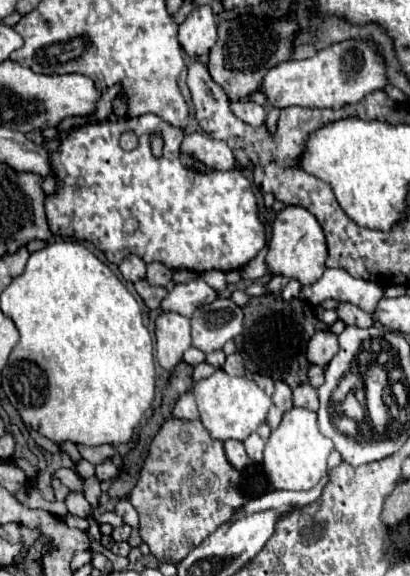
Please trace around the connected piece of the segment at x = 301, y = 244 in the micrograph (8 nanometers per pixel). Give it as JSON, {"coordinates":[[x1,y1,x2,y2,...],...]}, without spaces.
{"coordinates":[[285,207,273,221,273,235,267,251,267,267,287,279,297,279,301,285,315,283,325,271,327,245,317,219,303,207]]}

